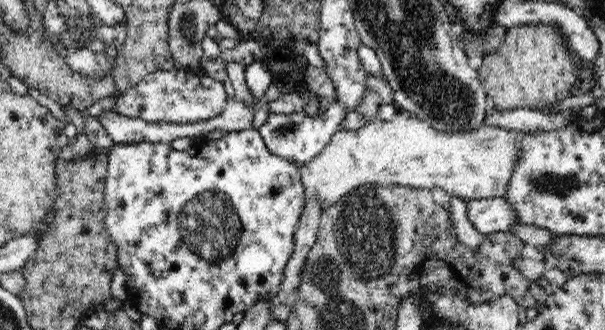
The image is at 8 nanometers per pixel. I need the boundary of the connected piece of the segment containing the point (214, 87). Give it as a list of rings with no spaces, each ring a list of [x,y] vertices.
[[[179,69],[158,70],[145,75],[137,84],[116,97],[116,104],[109,109],[124,117],[140,118],[148,123],[187,124],[206,121],[222,113],[228,101],[224,84],[210,76],[192,76]]]

